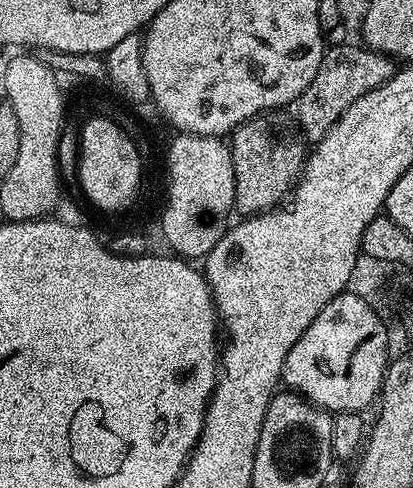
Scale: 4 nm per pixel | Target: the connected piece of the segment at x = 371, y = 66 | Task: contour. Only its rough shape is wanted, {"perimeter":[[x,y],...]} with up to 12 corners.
{"perimeter":[[368,48],[326,49],[295,103],[312,136],[395,73]]}

